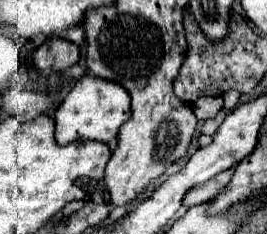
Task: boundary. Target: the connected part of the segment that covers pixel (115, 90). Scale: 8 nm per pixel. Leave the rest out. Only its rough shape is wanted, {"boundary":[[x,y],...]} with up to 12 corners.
{"boundary":[[84,75],[54,111],[56,143],[108,143],[130,119],[118,83]]}

